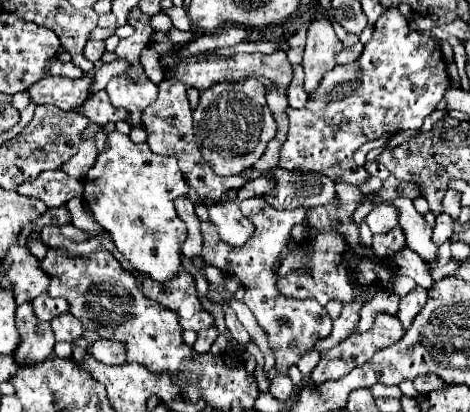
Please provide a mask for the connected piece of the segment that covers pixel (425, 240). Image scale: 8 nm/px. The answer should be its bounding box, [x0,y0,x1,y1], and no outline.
[390,197,438,263]

